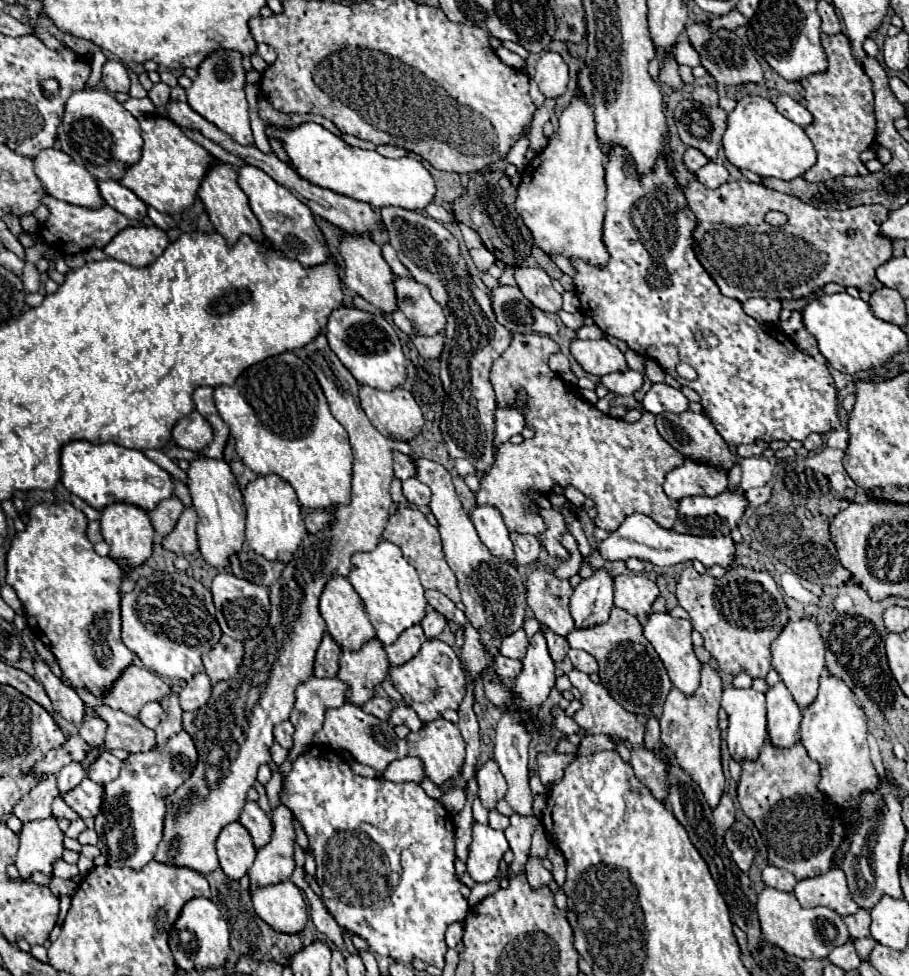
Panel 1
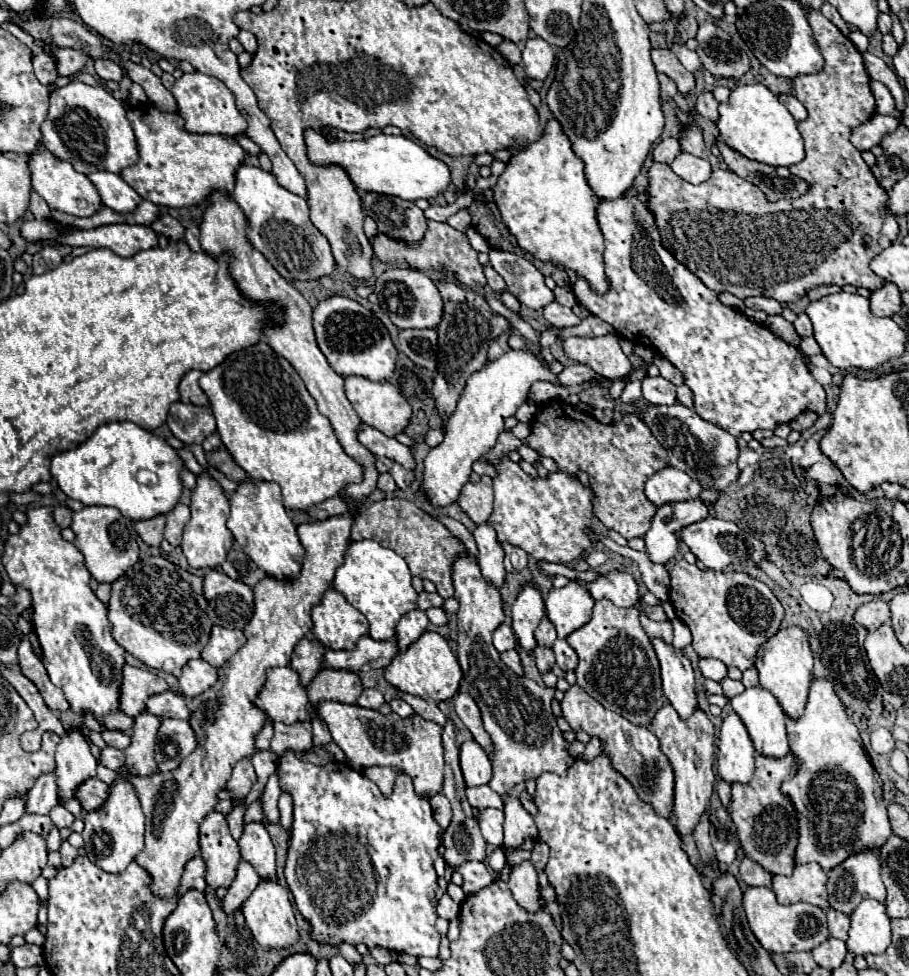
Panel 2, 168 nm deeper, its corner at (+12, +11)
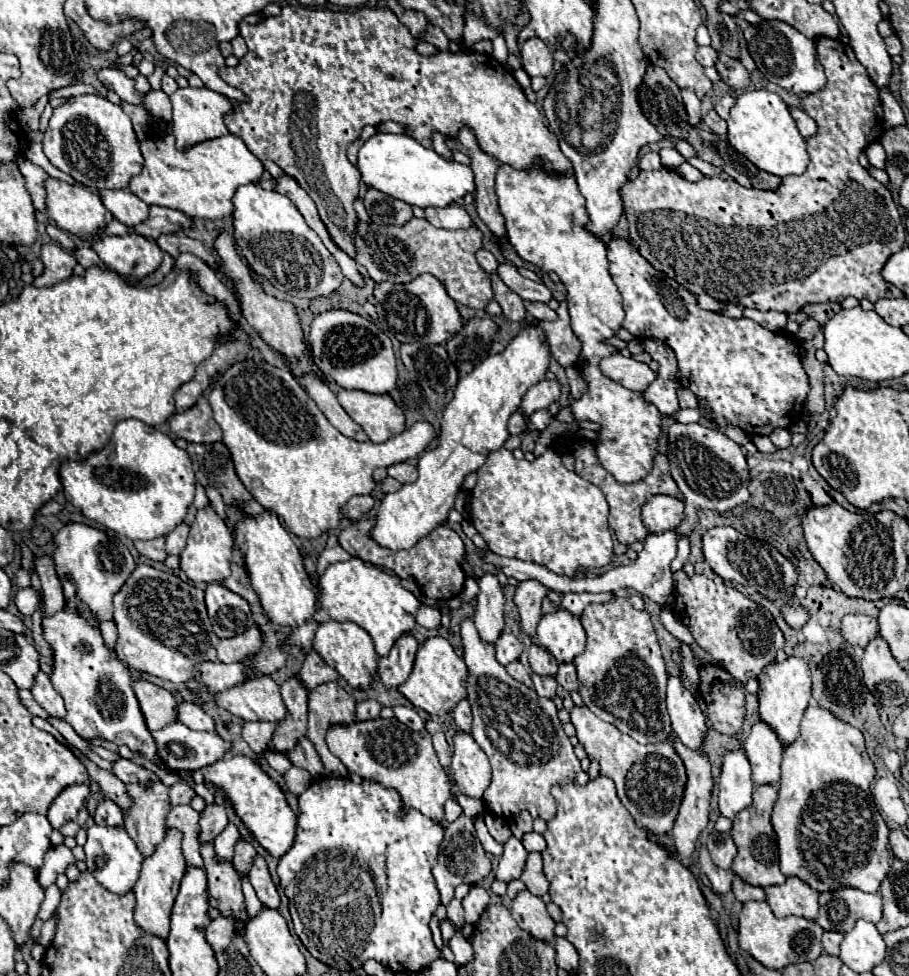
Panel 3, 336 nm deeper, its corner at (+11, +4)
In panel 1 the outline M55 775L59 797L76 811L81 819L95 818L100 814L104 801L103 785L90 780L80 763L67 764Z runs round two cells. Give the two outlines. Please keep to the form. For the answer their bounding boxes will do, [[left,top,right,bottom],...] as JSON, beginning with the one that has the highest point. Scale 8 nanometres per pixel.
[[56,763,87,799],[64,778,104,819]]

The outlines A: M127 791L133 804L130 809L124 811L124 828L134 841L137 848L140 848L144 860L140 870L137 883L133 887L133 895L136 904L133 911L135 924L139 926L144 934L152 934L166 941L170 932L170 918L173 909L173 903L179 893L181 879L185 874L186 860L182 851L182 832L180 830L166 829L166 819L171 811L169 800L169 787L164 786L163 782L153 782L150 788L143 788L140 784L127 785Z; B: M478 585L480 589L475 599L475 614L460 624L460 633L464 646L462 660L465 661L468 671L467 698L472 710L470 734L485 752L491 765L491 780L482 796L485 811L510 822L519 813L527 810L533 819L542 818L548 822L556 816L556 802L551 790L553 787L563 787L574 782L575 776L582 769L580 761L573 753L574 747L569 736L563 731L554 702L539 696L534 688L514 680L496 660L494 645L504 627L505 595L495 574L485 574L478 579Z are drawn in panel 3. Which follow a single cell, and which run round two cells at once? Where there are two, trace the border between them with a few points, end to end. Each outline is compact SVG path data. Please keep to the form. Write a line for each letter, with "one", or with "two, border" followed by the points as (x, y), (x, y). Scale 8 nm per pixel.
A: two, border (166, 829), (164, 837), (152, 854), (144, 858)
B: two, border (472, 618), (473, 625), (480, 639), (493, 645)

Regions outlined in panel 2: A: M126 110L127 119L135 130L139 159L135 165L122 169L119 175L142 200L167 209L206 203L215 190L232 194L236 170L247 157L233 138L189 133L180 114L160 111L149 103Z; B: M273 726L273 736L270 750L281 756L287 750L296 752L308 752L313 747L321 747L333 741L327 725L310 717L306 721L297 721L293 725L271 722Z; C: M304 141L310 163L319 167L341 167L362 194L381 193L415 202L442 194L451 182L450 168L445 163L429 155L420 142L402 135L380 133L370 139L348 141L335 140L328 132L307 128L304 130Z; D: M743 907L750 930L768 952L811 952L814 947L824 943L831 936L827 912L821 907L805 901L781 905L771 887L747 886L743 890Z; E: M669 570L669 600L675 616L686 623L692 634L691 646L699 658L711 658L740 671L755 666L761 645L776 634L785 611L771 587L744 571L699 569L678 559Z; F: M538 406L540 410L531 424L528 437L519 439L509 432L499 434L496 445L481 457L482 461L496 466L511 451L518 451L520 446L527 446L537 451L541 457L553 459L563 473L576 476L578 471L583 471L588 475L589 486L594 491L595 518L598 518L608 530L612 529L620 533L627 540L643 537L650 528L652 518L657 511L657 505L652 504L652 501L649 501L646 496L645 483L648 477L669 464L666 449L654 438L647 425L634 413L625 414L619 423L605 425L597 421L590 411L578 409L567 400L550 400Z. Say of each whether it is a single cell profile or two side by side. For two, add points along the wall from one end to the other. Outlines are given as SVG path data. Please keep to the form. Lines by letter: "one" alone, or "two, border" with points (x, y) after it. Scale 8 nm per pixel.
A: one
B: two, border (310, 719), (312, 733), (313, 746)
C: one
D: one
E: one
F: one

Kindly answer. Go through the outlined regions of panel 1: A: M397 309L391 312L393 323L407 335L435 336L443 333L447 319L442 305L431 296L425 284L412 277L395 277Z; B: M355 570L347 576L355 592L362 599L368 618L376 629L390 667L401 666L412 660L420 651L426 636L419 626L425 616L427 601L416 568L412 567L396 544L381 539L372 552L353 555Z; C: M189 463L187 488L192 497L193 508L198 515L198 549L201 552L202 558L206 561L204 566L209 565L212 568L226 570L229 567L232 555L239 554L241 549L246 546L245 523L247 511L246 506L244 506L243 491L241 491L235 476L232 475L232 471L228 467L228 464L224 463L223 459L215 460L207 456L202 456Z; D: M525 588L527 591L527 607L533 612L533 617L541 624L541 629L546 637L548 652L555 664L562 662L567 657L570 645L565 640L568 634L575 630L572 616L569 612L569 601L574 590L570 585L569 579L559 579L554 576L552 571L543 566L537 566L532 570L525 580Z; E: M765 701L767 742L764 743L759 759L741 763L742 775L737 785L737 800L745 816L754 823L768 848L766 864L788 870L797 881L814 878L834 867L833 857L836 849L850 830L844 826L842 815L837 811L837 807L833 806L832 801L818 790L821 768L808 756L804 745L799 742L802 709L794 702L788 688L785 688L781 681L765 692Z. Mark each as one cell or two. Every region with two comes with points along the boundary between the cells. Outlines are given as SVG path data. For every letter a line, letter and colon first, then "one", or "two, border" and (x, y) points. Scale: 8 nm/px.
A: two, border (397, 309), (407, 319), (415, 334)
B: two, border (418, 625), (410, 626), (391, 643), (383, 645)
C: one
D: two, border (541, 626), (545, 626), (564, 639)
E: two, border (767, 741), (769, 740), (781, 748), (790, 747), (798, 741)

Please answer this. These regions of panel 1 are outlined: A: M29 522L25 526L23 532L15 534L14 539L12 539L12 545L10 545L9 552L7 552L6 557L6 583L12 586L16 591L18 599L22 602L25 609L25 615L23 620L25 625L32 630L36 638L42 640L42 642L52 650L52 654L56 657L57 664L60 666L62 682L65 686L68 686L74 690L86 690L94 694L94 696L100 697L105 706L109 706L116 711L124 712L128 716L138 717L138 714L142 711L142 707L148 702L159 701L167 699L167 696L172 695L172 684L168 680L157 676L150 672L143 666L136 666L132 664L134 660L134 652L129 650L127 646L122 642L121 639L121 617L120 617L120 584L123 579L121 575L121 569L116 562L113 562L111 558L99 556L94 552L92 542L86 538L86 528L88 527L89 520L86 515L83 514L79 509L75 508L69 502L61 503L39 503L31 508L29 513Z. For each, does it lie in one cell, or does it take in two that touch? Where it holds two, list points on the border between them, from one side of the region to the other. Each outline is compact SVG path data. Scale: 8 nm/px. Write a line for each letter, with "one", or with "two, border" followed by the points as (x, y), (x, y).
A: two, border (132, 664), (111, 685), (107, 693), (100, 697)

